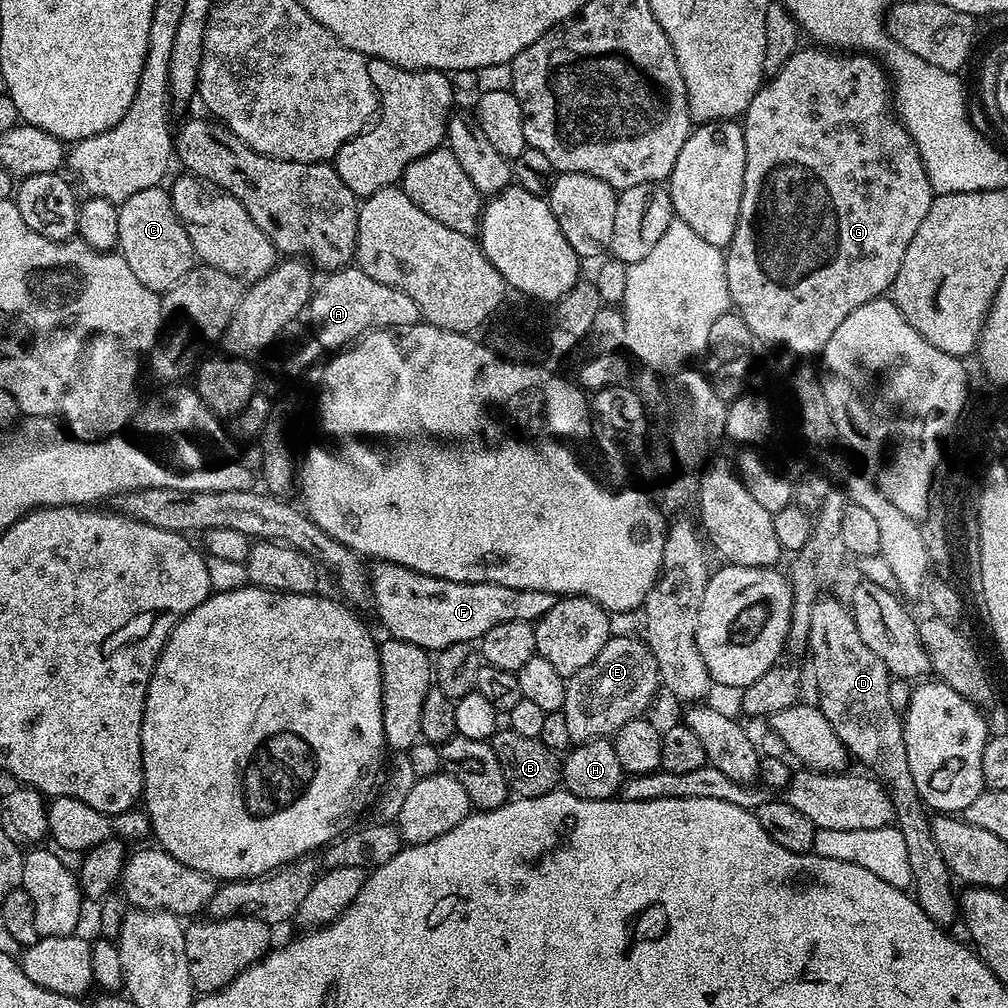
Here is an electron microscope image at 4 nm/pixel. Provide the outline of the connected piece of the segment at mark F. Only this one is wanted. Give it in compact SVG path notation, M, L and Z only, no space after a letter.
M377 560L368 572L370 585L370 604L376 607L376 616L385 628L387 635L394 640L410 642L419 648L425 648L429 654L440 652L446 646L454 646L458 642L471 644L479 642L494 626L502 626L502 622L533 622L541 620L554 606L558 599L552 592L542 590L522 590L497 584L467 584L466 582L450 582L437 576L427 576L413 568L398 566L389 560Z

